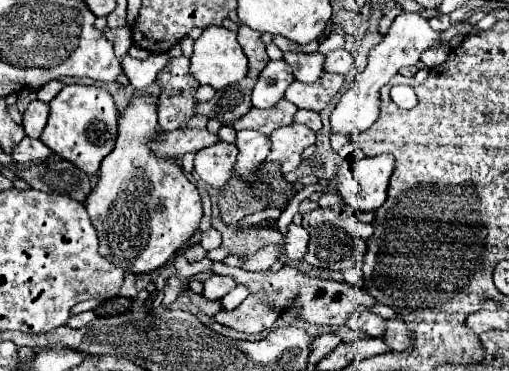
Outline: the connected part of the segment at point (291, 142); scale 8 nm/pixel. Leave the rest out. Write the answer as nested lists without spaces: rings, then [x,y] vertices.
[[[302,124],[282,126],[270,134],[270,154],[266,156],[266,162],[278,162],[280,172],[288,174],[300,166],[302,150],[314,142],[316,134],[310,128]]]

